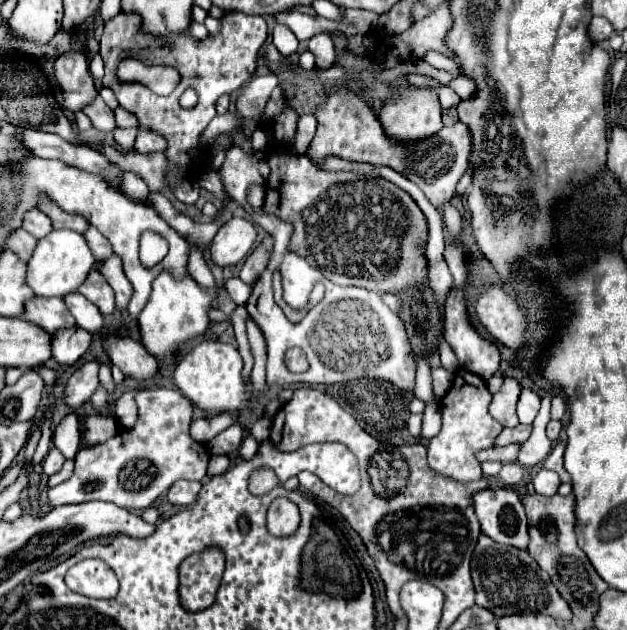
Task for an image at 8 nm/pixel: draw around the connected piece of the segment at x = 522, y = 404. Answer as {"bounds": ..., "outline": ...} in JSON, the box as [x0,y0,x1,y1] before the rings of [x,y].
{"bounds":[518,388,540,426],"outline":[[[522,388],[522,394],[520,394],[520,400],[518,400],[518,420],[520,424],[524,426],[530,426],[536,418],[540,410],[540,398],[528,390],[528,388]]]}

